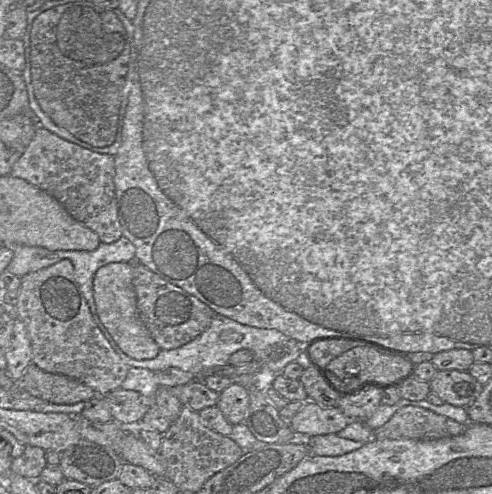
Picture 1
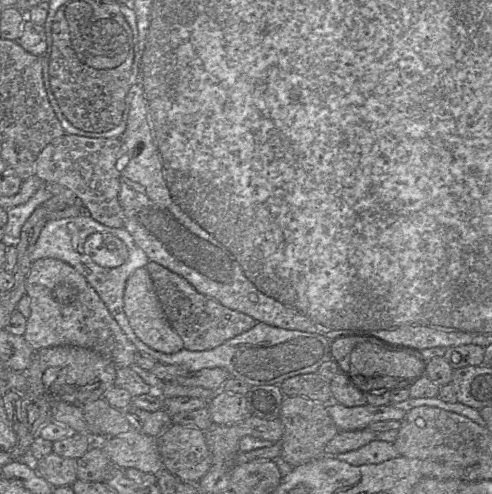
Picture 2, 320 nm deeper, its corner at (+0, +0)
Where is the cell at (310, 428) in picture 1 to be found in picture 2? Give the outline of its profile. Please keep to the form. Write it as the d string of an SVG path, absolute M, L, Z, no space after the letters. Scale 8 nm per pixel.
M330 402L327 405L327 411L340 431L363 430L370 424L385 421L402 421L406 412L397 409L392 405L384 406L356 406L346 407L336 402Z

